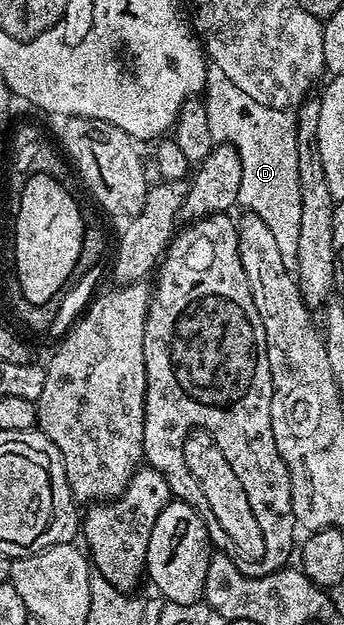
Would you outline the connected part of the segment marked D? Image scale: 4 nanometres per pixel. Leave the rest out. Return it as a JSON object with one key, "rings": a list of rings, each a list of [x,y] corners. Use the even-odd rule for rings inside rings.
{"rings":[[[210,61],[206,68],[206,84],[204,86],[204,104],[207,107],[208,126],[214,141],[219,144],[230,144],[241,156],[241,188],[239,202],[250,213],[256,214],[265,222],[269,232],[273,232],[273,240],[277,240],[277,248],[281,251],[281,260],[285,260],[288,268],[294,267],[297,256],[297,236],[301,232],[301,188],[297,184],[297,132],[295,119],[288,111],[265,108],[265,104],[257,104],[253,96],[248,96],[237,84],[225,76],[225,72]]]}

